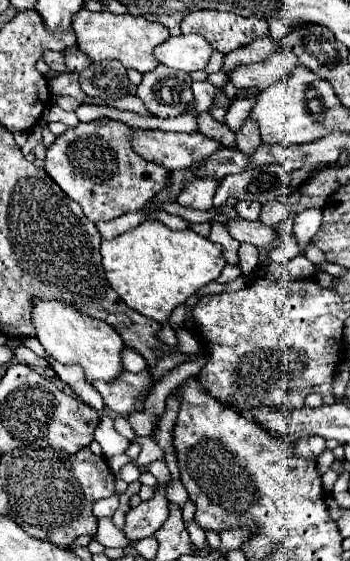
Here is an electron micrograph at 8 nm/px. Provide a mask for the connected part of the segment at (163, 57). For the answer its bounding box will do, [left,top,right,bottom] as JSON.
[154,33,212,73]

